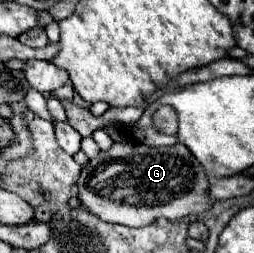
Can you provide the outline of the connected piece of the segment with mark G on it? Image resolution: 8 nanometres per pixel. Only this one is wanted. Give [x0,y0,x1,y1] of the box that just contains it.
[77,142,213,228]

